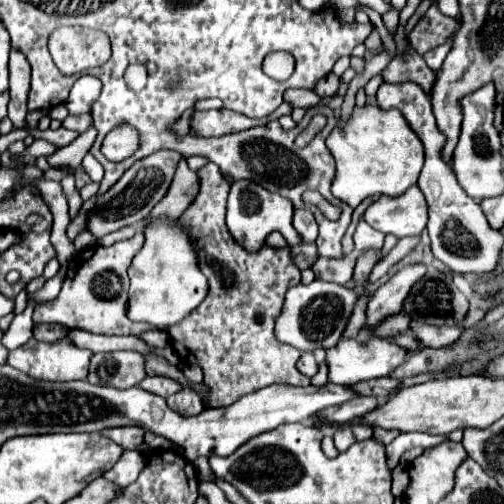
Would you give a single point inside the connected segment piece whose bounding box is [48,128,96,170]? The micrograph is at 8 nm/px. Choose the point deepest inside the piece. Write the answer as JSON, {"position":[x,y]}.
{"position":[70,157]}

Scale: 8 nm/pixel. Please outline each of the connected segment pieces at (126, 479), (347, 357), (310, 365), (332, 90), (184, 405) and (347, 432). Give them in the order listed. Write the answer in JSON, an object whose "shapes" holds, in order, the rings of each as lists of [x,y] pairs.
{"shapes":[[[[124,450],[122,460],[118,460],[118,464],[114,464],[114,468],[104,472],[102,476],[106,476],[106,480],[114,480],[114,484],[118,486],[128,486],[138,478],[142,468],[144,456],[138,450]]],[[[340,340],[338,346],[326,350],[326,366],[328,366],[328,382],[334,384],[356,384],[362,380],[372,380],[380,376],[388,376],[394,368],[404,364],[406,350],[388,340]]],[[[304,352],[304,354],[300,356],[296,368],[298,368],[304,376],[312,378],[312,376],[316,374],[316,370],[318,370],[318,364],[316,364],[316,360],[314,360],[314,354],[312,354],[312,352]]],[[[328,74],[328,76],[324,76],[322,80],[318,80],[318,84],[314,86],[314,92],[316,92],[320,98],[330,98],[330,96],[336,94],[338,84],[340,84],[338,76],[336,76],[336,74]]],[[[182,388],[178,394],[170,396],[168,406],[182,416],[196,416],[198,412],[202,412],[202,402],[200,402],[198,394],[190,388]]],[[[350,428],[336,430],[336,434],[334,434],[334,444],[336,444],[338,452],[344,452],[344,450],[348,450],[348,448],[350,448],[354,442],[356,442],[356,438],[352,436],[352,430],[350,430]]]]}

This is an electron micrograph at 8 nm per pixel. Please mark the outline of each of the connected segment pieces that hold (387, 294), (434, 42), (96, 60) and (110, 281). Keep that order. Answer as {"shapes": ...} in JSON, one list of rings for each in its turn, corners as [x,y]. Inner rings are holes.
{"shapes":[[[[410,264],[410,266],[404,266],[400,272],[396,272],[384,286],[380,286],[368,302],[368,310],[366,310],[368,326],[374,326],[386,316],[400,312],[406,300],[406,294],[410,294],[410,288],[424,274],[426,274],[424,264]]],[[[432,4],[430,10],[420,18],[416,28],[412,28],[412,32],[408,34],[410,46],[418,54],[426,54],[428,50],[450,40],[450,36],[456,32],[456,28],[458,28],[458,20],[440,14],[436,4]]],[[[62,26],[48,38],[48,50],[62,74],[102,66],[110,58],[110,42],[100,30]]],[[[136,232],[130,240],[116,242],[112,246],[92,246],[88,250],[82,250],[74,256],[74,260],[68,266],[66,280],[62,284],[60,294],[46,302],[36,304],[33,312],[33,322],[54,322],[62,324],[66,328],[82,328],[94,334],[126,334],[126,336],[140,336],[142,332],[154,330],[150,324],[138,324],[132,322],[126,316],[126,302],[128,302],[128,266],[134,258],[134,254],[142,248],[144,236],[142,232]],[[70,294],[76,294],[76,304],[72,304],[70,314]]]]}

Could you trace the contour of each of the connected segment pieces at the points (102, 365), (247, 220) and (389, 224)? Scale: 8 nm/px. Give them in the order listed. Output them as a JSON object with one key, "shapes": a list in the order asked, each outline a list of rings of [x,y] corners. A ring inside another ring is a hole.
{"shapes":[[[[102,352],[94,354],[90,362],[88,382],[98,386],[114,388],[132,388],[146,378],[144,356],[138,352]]],[[[238,180],[230,188],[226,224],[228,224],[228,230],[234,236],[234,240],[250,252],[258,250],[272,230],[282,232],[288,246],[298,246],[298,244],[302,244],[302,238],[298,236],[296,228],[292,226],[292,210],[294,210],[294,206],[284,196],[266,192],[266,188],[262,188],[260,184],[254,184],[252,180]]],[[[418,186],[408,188],[402,196],[380,196],[378,200],[374,200],[368,210],[364,212],[364,220],[378,232],[384,234],[394,234],[396,238],[404,238],[404,236],[418,236],[428,220],[428,206],[426,200],[422,196],[422,190]]]]}

